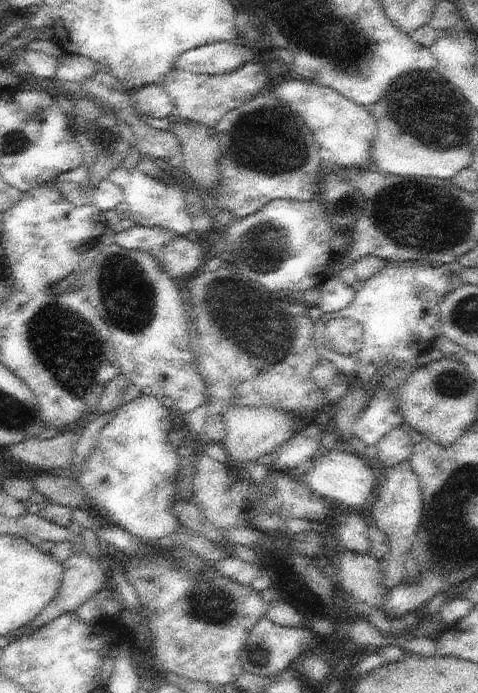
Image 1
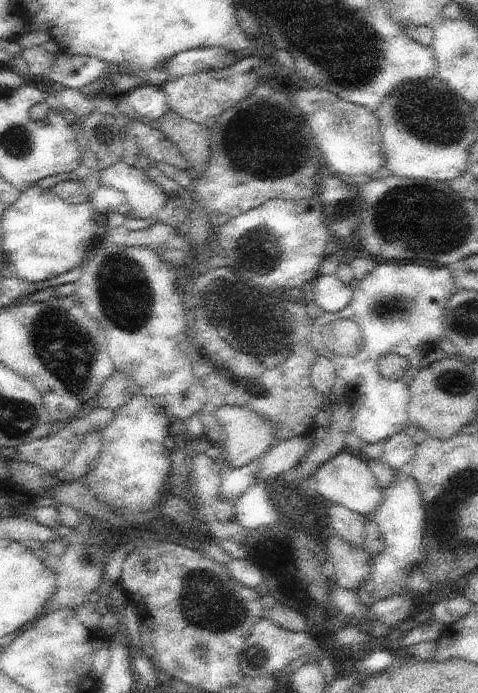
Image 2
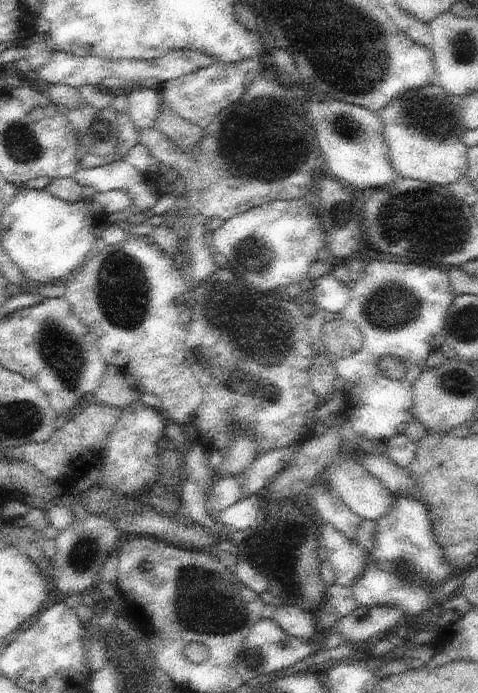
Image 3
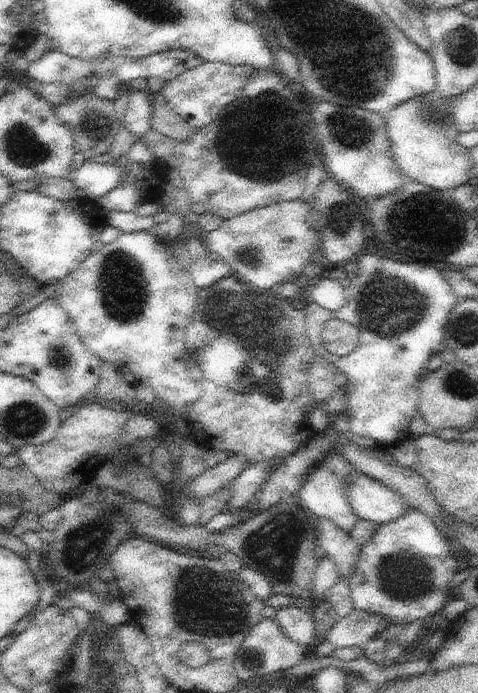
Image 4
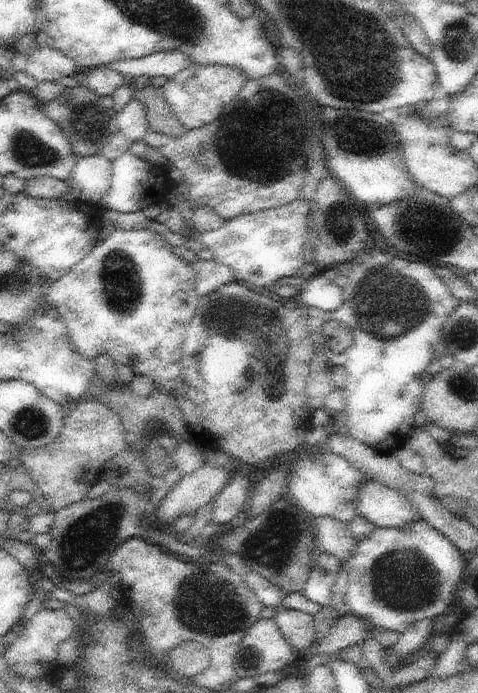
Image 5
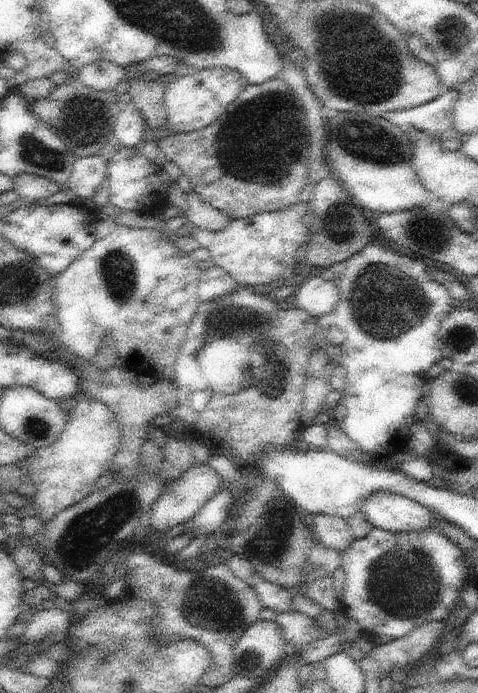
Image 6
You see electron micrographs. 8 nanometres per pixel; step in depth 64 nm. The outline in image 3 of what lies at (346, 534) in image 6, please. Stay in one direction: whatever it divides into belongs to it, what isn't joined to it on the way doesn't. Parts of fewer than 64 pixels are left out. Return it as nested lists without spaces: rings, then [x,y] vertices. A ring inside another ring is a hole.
[[[327,522],[319,528],[319,546],[327,550],[327,562],[335,570],[335,584],[353,588],[367,568],[367,550]]]

